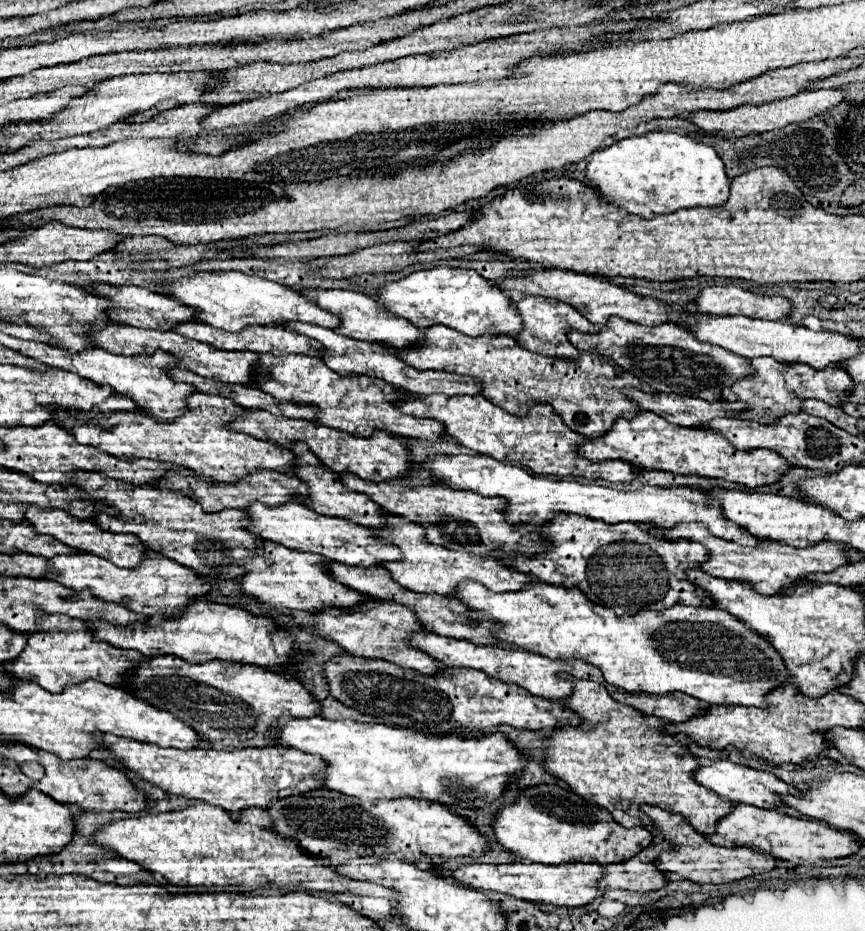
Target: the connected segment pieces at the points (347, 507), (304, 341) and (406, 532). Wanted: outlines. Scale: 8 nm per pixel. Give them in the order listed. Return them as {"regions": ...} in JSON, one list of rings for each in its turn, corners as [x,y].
{"regions":[[[[296,466],[294,474],[304,480],[310,486],[310,496],[304,500],[304,504],[320,514],[326,516],[336,516],[336,518],[346,518],[350,522],[356,522],[360,526],[366,528],[384,528],[384,508],[380,508],[378,504],[374,504],[366,494],[356,494],[347,490],[342,482],[340,476],[332,470],[322,470],[322,466]]],[[[186,322],[186,324],[178,324],[174,326],[174,332],[182,334],[182,336],[188,336],[188,338],[194,338],[194,340],[200,340],[200,342],[206,342],[206,344],[212,344],[214,348],[218,350],[250,350],[250,352],[270,352],[270,354],[306,354],[306,356],[316,356],[316,358],[322,358],[322,352],[324,348],[320,348],[320,342],[304,336],[304,334],[296,334],[288,328],[280,328],[280,326],[250,326],[250,328],[244,328],[242,332],[224,332],[220,328],[212,328],[208,324],[200,324],[200,322]]],[[[390,514],[390,516],[386,516],[386,520],[388,520],[388,528],[378,530],[378,536],[386,542],[396,544],[402,550],[404,560],[402,562],[386,562],[384,566],[388,568],[392,578],[408,590],[414,590],[420,594],[436,592],[440,596],[456,596],[456,590],[464,580],[476,580],[492,592],[518,592],[518,588],[524,588],[532,582],[538,582],[536,578],[530,578],[528,574],[518,572],[516,568],[502,564],[502,560],[490,560],[490,558],[482,560],[476,554],[454,552],[444,546],[430,544],[426,540],[424,528],[420,528],[420,524],[412,524],[408,518],[400,518],[400,516]]]]}

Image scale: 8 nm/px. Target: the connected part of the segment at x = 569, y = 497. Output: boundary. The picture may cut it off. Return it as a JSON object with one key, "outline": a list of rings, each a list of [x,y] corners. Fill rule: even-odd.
{"outline":[[[438,456],[426,464],[444,484],[454,490],[472,490],[482,496],[502,496],[508,500],[506,518],[510,524],[548,524],[556,512],[580,514],[586,518],[602,520],[606,524],[618,522],[648,522],[658,528],[674,528],[680,522],[702,522],[714,536],[738,542],[738,544],[760,544],[744,528],[736,528],[724,520],[724,512],[716,504],[708,504],[704,490],[696,488],[654,488],[644,486],[636,492],[622,492],[598,484],[580,484],[576,480],[556,480],[548,476],[532,476],[524,468],[498,462],[490,456]]]}

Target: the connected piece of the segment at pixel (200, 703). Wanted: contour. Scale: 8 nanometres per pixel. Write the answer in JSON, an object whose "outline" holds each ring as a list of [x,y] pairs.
{"outline":[[[158,656],[136,668],[124,688],[158,710],[172,712],[176,718],[196,728],[196,732],[218,750],[278,746],[276,738],[270,734],[276,726],[276,718],[284,714],[292,718],[320,714],[320,702],[298,680],[236,662],[212,660],[190,664],[178,656]]]}

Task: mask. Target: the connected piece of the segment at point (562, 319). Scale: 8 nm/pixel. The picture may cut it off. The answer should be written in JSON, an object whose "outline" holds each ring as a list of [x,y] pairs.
{"outline":[[[524,296],[518,304],[514,304],[524,320],[522,332],[518,332],[514,338],[528,350],[554,356],[554,358],[576,358],[580,352],[570,344],[568,332],[578,330],[578,332],[598,332],[600,328],[592,322],[588,322],[580,312],[576,312],[570,304],[564,304],[560,300],[552,298],[540,298],[540,296]]]}

